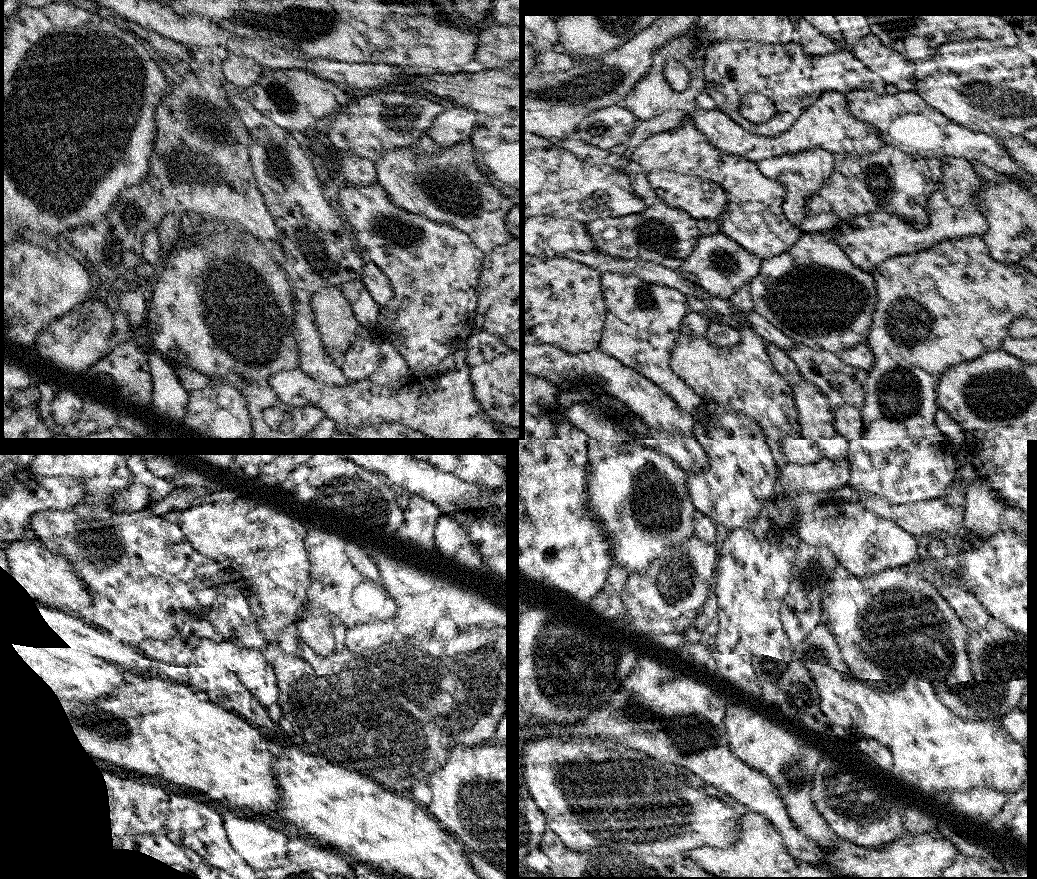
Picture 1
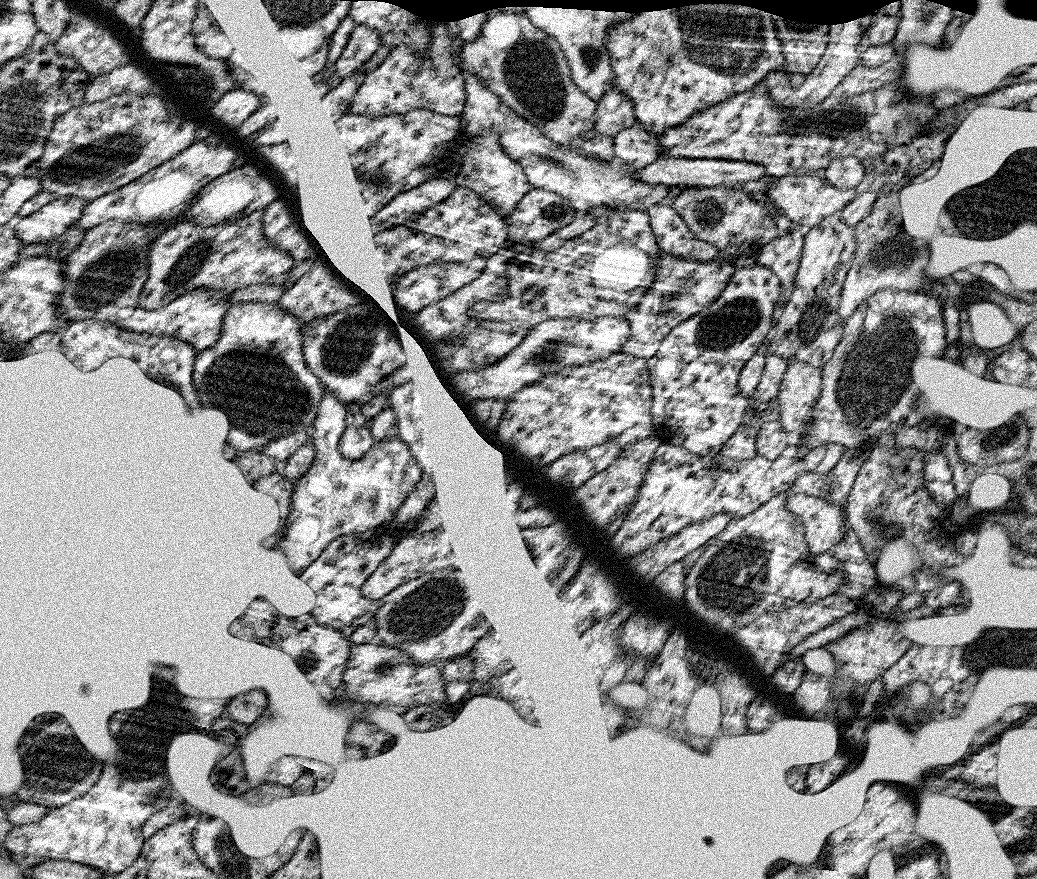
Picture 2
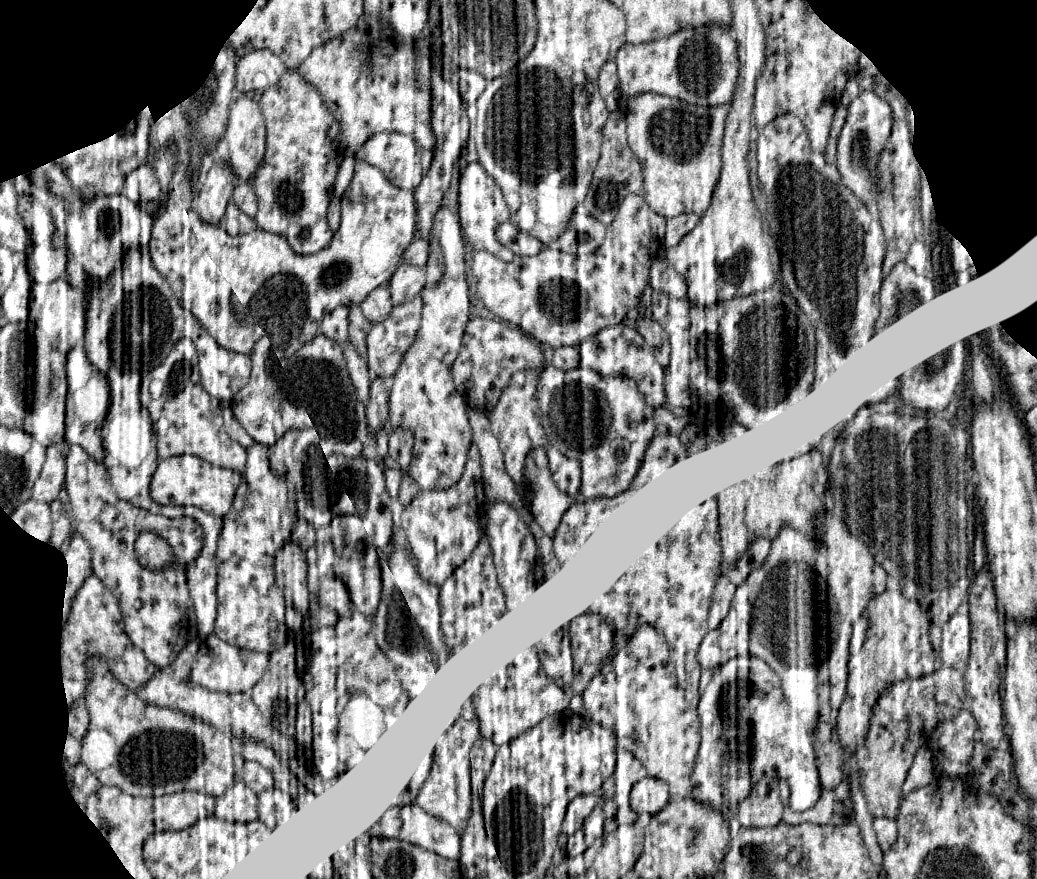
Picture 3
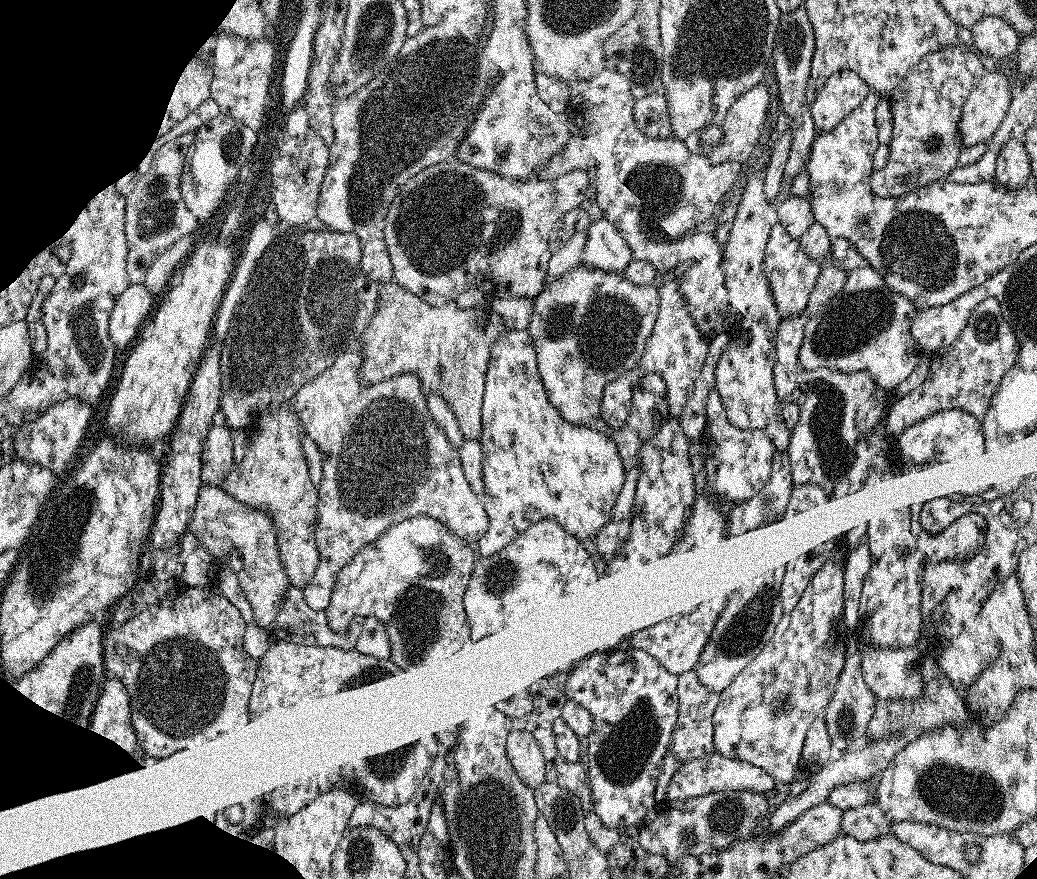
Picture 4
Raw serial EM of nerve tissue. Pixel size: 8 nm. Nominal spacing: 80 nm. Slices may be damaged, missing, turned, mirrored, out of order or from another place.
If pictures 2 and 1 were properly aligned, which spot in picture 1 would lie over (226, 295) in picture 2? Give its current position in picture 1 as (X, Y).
(844, 223)

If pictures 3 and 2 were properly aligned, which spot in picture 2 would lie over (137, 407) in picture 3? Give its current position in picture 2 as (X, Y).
(191, 226)

